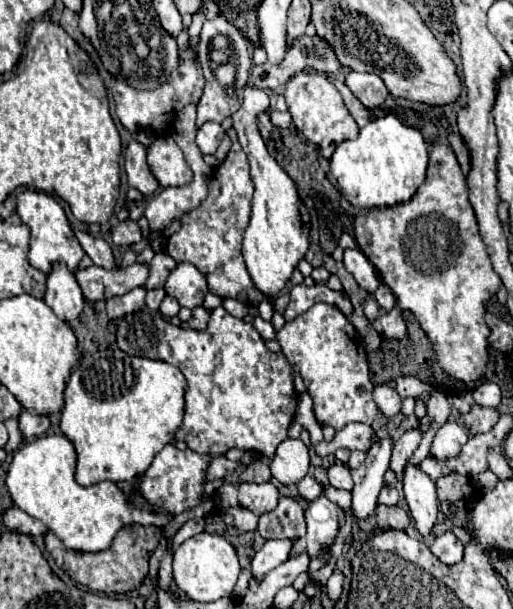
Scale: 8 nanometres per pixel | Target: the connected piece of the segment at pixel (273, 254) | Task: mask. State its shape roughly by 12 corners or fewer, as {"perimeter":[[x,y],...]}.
{"perimeter":[[245,85],[231,115],[255,193],[243,257],[275,297],[309,247],[309,213],[269,155],[257,115],[269,95]]}

